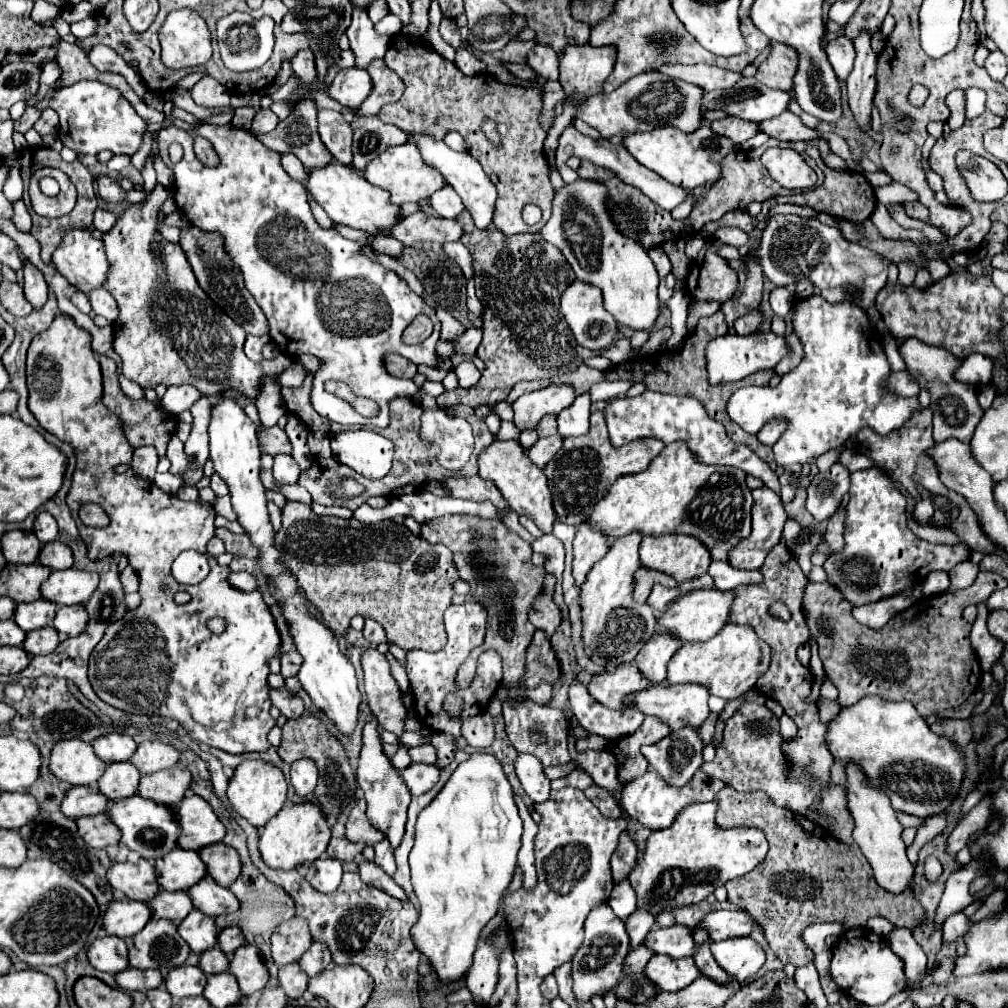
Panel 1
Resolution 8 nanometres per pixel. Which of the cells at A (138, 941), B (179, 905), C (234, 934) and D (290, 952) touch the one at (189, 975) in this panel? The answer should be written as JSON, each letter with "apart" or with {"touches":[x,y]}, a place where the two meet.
{"A":{"touches":[174,967]},"B":"apart","C":"apart","D":"apart"}

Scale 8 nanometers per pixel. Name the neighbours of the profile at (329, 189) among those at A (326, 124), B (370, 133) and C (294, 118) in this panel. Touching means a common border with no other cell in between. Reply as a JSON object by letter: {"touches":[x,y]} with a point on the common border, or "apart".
{"A":{"touches":[342,163]},"B":{"touches":[354,168]},"C":{"touches":[321,165]}}

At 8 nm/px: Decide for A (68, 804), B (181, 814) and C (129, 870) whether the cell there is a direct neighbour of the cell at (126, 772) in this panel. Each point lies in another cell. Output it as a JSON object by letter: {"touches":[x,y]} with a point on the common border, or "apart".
{"A":{"touches":[102,793]},"B":"apart","C":"apart"}

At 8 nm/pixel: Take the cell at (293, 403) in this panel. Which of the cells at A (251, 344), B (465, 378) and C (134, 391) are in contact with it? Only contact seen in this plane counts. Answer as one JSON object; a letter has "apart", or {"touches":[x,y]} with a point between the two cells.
{"A":"apart","B":"apart","C":"apart"}

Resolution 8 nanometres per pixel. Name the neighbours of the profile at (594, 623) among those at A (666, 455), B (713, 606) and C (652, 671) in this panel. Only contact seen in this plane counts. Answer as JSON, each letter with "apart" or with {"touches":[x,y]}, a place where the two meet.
{"A":{"touches":[626,534]},"B":{"touches":[656,623]},"C":{"touches":[642,648]}}

